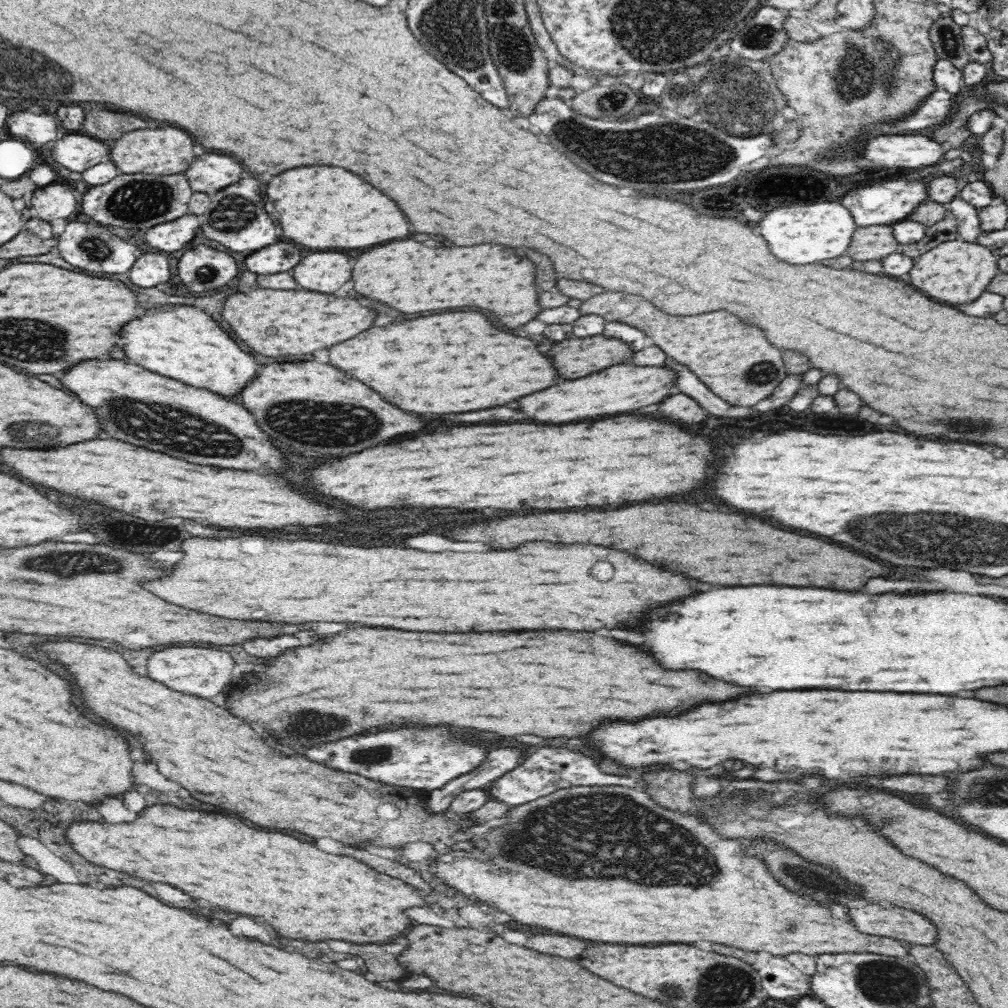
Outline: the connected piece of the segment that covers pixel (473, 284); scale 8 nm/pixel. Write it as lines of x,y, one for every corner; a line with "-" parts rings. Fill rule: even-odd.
398,240
358,256
352,282
358,294
404,314
444,308
482,308
492,312
502,326
518,328
540,313
534,272
536,268
530,260
516,256
512,248
500,244
428,248
416,240

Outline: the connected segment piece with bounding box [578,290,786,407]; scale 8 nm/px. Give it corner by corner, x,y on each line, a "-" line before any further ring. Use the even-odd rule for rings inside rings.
604,290
602,293
588,298
588,300
583,300
578,311
580,311
580,316
597,314
604,317
606,322
620,321
646,333
648,340
654,342
654,345
658,345
666,353
667,358
670,356
668,359
674,358
676,362
688,366
716,396
724,398
726,402
730,402
734,406
753,407
760,400
770,396
770,392
786,378
786,368
784,368
784,362
780,358
780,350
770,346
770,342
764,338
764,332
754,328
754,326
742,324
736,316
732,316
724,310
708,312
708,314
700,314
700,316
692,316
692,318
676,318
676,316
668,316
664,312
658,312
648,300
644,300
640,296

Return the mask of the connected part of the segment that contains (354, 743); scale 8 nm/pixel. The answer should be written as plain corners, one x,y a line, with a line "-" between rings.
448,726
436,728
396,728
392,732
350,736
338,742
328,742
322,746
312,746
306,750
306,756
318,764
324,764
334,770
350,772
387,785
416,789
419,792
442,788
452,778
458,778
480,766
486,758
486,748
472,744
472,736
450,736

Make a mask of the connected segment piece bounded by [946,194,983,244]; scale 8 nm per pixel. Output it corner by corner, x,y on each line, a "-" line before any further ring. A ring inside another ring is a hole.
957,194
946,206
948,213
958,220
957,232
962,237
962,241
976,244
978,236
983,233
978,217
979,210

